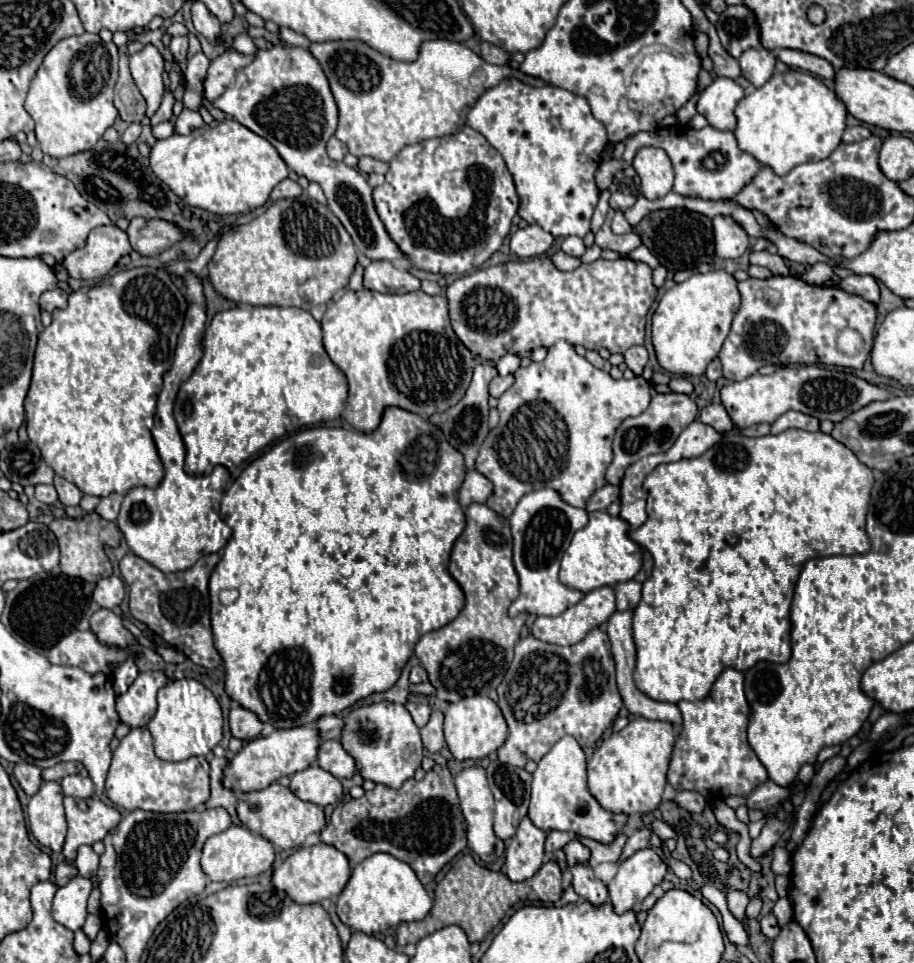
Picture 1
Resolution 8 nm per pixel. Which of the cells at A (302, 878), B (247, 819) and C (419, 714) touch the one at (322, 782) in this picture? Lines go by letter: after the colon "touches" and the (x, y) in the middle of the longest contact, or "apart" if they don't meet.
A: apart
B: touches (304, 800)
C: apart

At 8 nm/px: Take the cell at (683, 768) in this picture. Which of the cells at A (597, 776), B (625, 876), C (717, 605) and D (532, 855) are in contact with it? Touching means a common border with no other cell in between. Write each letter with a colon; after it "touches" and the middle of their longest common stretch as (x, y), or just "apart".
A: touches (670, 758)
B: apart
C: touches (711, 685)
D: apart

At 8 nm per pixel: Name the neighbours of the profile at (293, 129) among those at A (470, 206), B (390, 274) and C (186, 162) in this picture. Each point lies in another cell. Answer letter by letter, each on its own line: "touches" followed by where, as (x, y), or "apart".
A: touches (385, 225)
B: touches (385, 260)
C: touches (263, 138)

